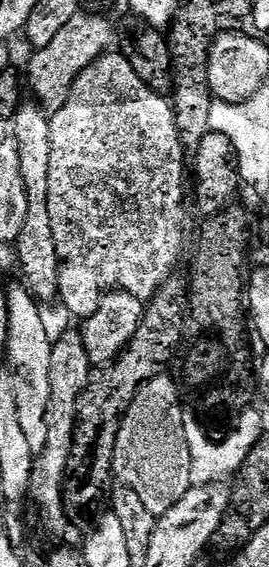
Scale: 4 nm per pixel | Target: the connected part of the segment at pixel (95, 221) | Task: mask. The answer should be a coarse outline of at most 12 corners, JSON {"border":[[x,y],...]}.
{"border":[[107,50],[49,117],[58,295],[182,252],[171,101]]}

